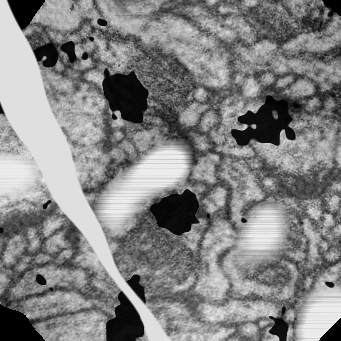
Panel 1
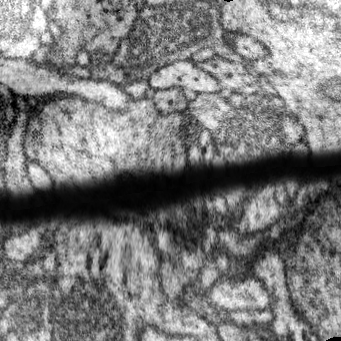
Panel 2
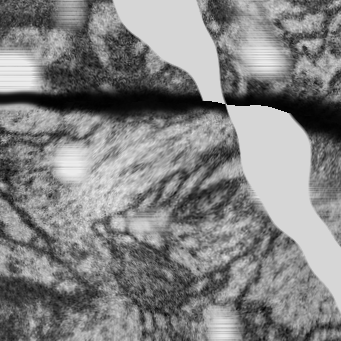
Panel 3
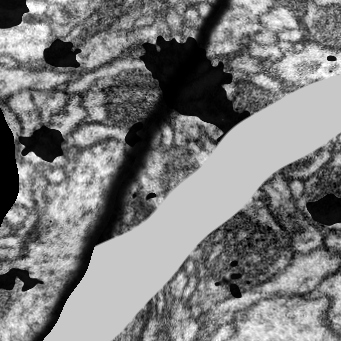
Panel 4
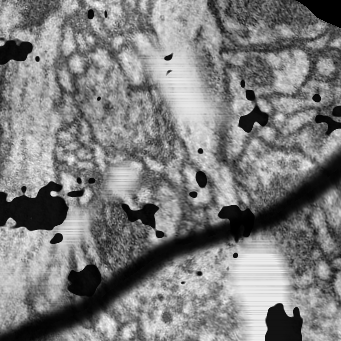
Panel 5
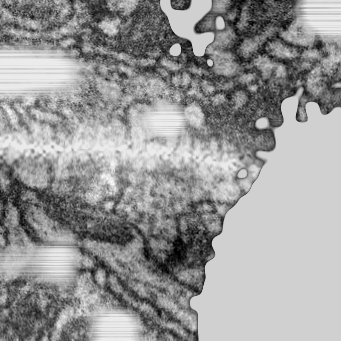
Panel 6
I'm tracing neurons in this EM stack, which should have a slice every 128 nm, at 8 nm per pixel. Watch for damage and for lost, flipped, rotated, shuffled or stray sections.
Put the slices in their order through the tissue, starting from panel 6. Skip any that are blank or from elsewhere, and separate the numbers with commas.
6, 2, 1, 4, 5, 3

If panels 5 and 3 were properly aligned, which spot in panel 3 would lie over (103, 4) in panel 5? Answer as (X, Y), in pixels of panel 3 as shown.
(331, 53)

